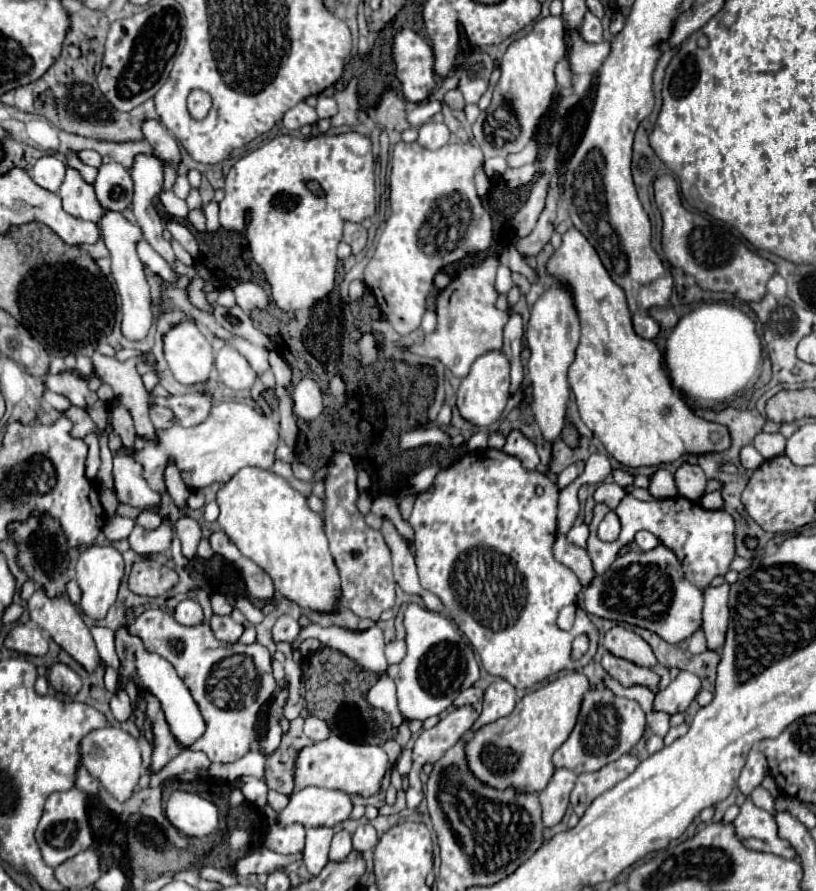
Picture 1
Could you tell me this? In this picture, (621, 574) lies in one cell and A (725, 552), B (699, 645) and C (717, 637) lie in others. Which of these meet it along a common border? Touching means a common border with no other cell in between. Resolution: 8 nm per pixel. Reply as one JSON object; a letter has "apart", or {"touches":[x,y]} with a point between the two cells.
{"A":{"touches":[681,566]},"B":{"touches":[692,634]},"C":{"touches":[702,609]}}

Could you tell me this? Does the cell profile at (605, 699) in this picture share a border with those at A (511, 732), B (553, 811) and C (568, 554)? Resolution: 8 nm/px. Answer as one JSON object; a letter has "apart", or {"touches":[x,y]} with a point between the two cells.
{"A":{"touches":[570,731]},"B":{"touches":[569,769]},"C":"apart"}

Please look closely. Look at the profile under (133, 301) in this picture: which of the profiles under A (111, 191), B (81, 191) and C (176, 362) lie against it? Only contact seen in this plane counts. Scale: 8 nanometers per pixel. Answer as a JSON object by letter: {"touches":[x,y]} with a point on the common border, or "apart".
{"A":{"touches":[113,210]},"B":{"touches":[101,215]},"C":"apart"}

